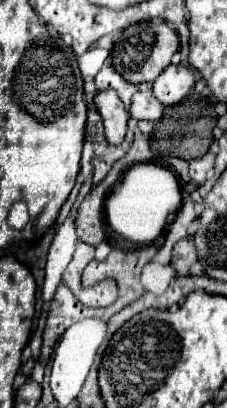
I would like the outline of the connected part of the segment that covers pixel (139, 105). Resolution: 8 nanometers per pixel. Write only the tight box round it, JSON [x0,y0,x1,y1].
[129,90,163,120]

